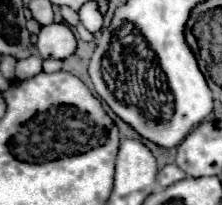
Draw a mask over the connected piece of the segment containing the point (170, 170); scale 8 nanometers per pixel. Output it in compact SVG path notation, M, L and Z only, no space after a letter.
M168 164L168 166L164 166L164 168L158 172L158 184L160 184L162 188L166 188L166 186L170 186L170 184L182 180L182 178L186 178L186 174L184 174L176 164Z

